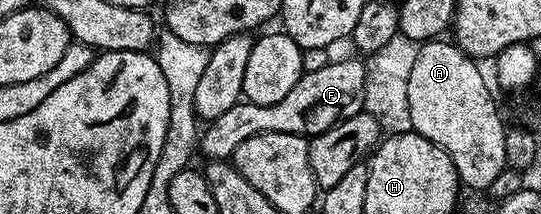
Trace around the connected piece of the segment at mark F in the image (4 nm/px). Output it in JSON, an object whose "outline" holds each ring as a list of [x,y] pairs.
{"outline":[[[336,60],[321,68],[309,67],[294,82],[294,90],[270,106],[241,102],[230,106],[226,114],[207,121],[198,141],[199,155],[208,160],[231,161],[236,148],[254,134],[298,134],[311,138],[330,130],[338,122],[356,116],[364,107],[364,83],[367,80],[363,60]]]}

